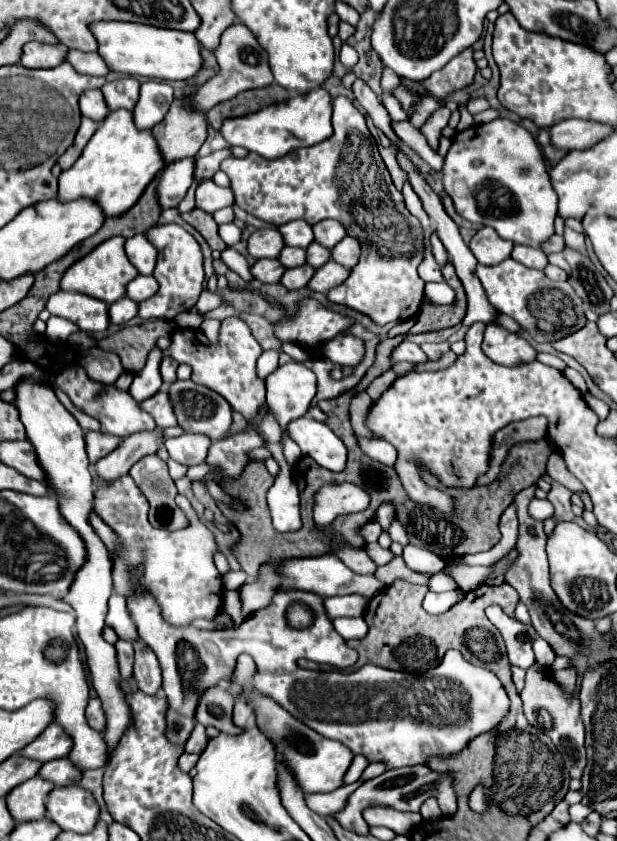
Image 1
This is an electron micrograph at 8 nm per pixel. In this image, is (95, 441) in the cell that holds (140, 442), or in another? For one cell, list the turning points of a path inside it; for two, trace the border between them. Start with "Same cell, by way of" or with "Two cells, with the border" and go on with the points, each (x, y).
Two cells, with the border (91, 466), (96, 464), (96, 462), (99, 462), (102, 458), (104, 458), (104, 456), (110, 454), (110, 452), (113, 452), (120, 445), (121, 439)

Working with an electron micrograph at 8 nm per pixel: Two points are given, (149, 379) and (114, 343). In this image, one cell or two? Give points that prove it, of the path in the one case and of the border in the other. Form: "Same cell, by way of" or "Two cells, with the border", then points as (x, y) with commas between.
Two cells, with the border (135, 374), (140, 372), (140, 370), (142, 370), (142, 368), (145, 366), (148, 354), (155, 347)

